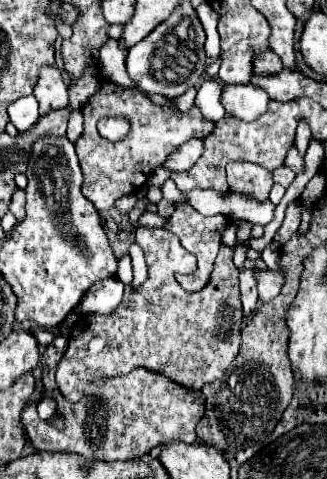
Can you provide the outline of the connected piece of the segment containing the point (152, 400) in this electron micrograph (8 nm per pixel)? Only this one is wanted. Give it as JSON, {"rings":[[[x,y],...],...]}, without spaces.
{"rings":[[[50,344],[42,354],[42,398],[56,400],[56,412],[64,418],[64,428],[58,430],[48,420],[40,420],[36,402],[28,404],[22,412],[22,426],[32,446],[38,452],[68,452],[78,454],[86,462],[96,460],[132,460],[150,454],[164,442],[178,440],[192,444],[196,440],[196,424],[204,416],[202,392],[176,386],[164,374],[136,368],[124,376],[94,380],[80,402],[68,402],[56,386],[54,374],[62,354]]]}

